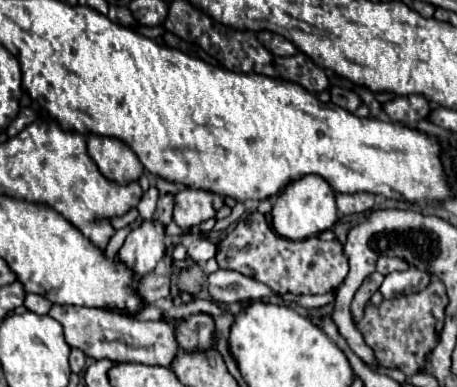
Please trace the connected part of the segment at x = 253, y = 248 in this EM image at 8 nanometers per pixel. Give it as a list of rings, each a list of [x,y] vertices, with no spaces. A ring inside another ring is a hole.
[[[258,211],[242,219],[236,229],[218,243],[216,261],[220,269],[234,269],[248,275],[280,295],[324,295],[334,291],[348,275],[348,259],[344,257],[342,245],[336,239],[322,241],[318,237],[308,237],[302,241],[292,241],[280,237]]]

